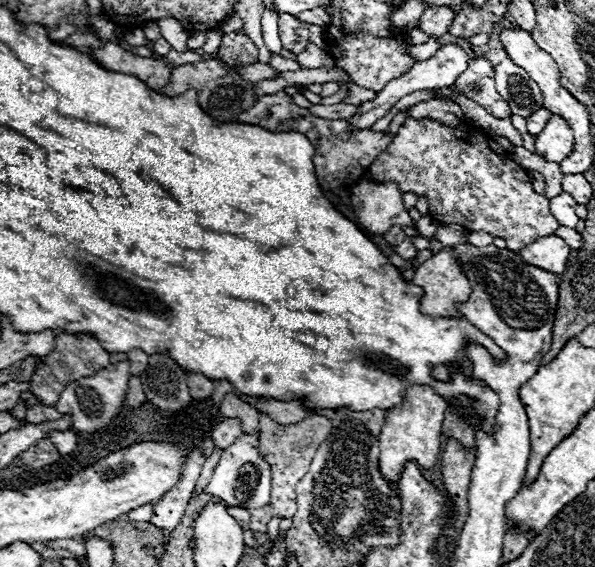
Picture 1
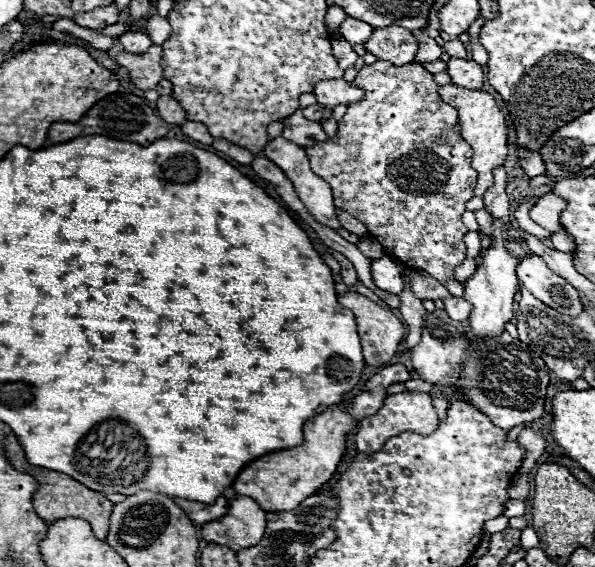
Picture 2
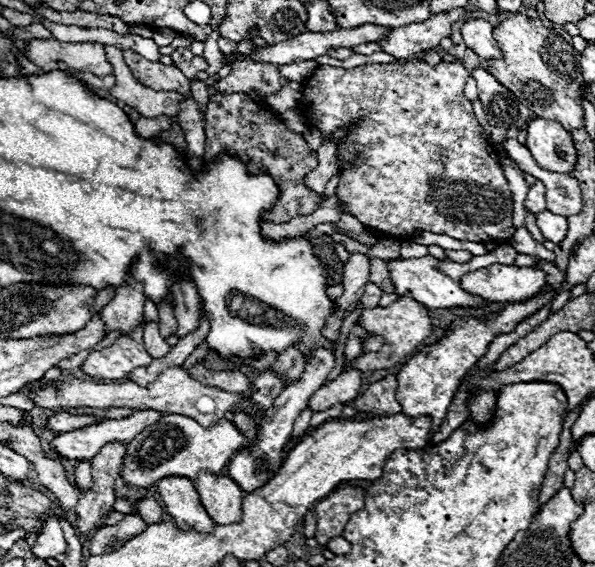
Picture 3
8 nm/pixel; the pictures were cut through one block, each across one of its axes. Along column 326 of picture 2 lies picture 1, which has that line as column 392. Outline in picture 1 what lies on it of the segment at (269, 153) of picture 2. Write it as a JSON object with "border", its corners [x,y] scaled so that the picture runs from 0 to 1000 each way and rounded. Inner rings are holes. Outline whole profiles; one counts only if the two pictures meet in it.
{"border":[[[618,317],[592,332],[592,363],[605,399],[622,413],[645,413],[659,399],[689,399],[689,381],[676,360],[676,339],[666,325],[629,325]]]}

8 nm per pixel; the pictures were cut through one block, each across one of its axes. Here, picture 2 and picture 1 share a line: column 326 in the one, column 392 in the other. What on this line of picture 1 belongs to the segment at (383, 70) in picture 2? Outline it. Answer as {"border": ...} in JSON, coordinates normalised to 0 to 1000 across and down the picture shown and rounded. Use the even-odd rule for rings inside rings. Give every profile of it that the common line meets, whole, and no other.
{"border":[[[723,208],[679,212],[655,257],[622,289],[615,314],[666,321],[672,339],[716,346],[723,381],[736,395],[773,395],[790,409],[810,406],[850,423],[861,444],[931,413],[938,402],[921,370],[924,353],[894,335],[884,300],[864,282],[837,275],[820,257],[817,240],[787,215],[756,226]]]}

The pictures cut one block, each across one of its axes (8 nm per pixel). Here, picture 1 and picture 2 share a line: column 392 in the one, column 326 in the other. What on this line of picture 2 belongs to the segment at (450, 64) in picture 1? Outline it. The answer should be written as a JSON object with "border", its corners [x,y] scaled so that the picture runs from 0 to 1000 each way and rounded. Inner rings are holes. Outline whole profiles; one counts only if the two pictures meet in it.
{"border":[[[578,138],[575,141],[541,141],[538,148],[531,148],[528,166],[541,187],[555,187],[555,190],[561,190],[565,183],[588,183],[588,180],[612,173],[612,159],[598,155]]]}

